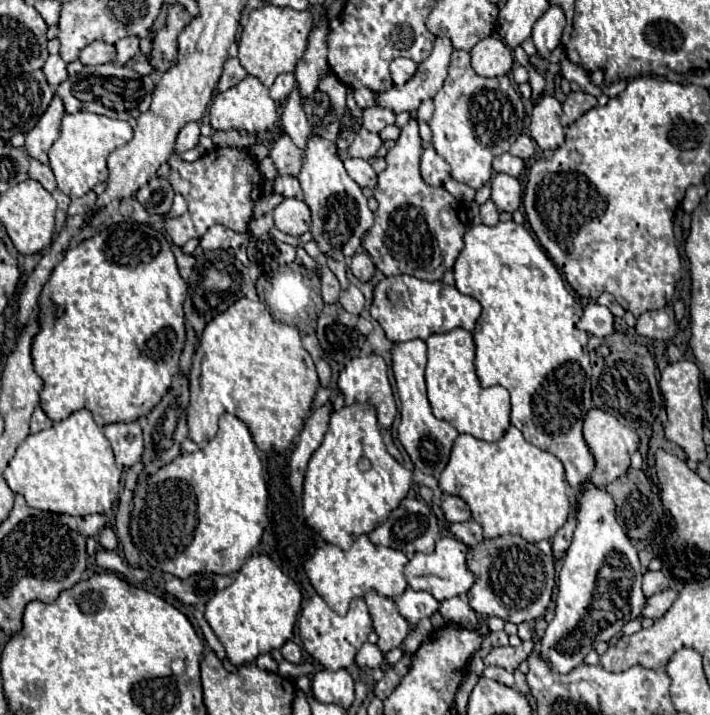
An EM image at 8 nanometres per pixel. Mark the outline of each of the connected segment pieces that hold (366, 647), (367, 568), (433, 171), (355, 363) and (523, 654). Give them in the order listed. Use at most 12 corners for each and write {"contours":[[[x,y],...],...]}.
{"contours":[[[371,642],[359,648],[355,662],[367,670],[379,668],[381,650]],[[363,534],[303,564],[339,616],[369,590],[397,600],[407,556]],[[427,146],[421,176],[431,186],[451,178],[449,164]],[[381,356],[353,358],[337,386],[347,406],[375,406],[379,428],[397,408]],[[538,638],[513,646],[491,648],[483,658],[487,666],[517,670],[540,642]]]}

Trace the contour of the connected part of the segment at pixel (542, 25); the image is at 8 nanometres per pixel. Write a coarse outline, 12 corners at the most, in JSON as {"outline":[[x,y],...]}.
{"outline":[[551,6],[533,28],[537,56],[559,46],[565,14]]}

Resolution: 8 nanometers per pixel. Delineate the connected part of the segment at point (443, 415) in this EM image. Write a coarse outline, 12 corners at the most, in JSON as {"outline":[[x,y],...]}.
{"outline":[[473,334],[427,340],[435,418],[497,442],[509,392],[481,388]]}

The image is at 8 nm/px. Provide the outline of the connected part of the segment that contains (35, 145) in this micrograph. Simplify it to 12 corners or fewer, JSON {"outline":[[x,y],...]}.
{"outline":[[55,94],[41,120],[27,132],[25,148],[47,164],[59,138],[63,102]]}

